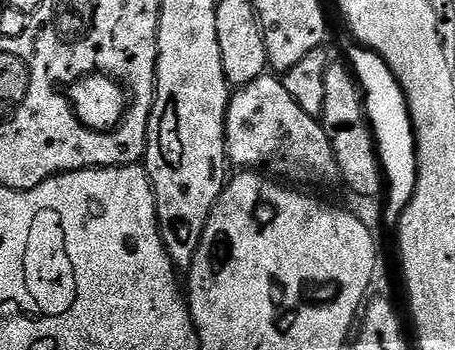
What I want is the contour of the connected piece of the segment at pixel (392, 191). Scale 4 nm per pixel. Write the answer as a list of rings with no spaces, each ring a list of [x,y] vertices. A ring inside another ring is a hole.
[[[358,45],[352,47],[348,63],[363,89],[367,120],[374,131],[378,158],[386,182],[388,205],[384,209],[384,217],[394,225],[401,220],[404,210],[415,193],[418,155],[415,151],[414,128],[411,125],[410,112],[402,88],[382,57],[365,47]]]

